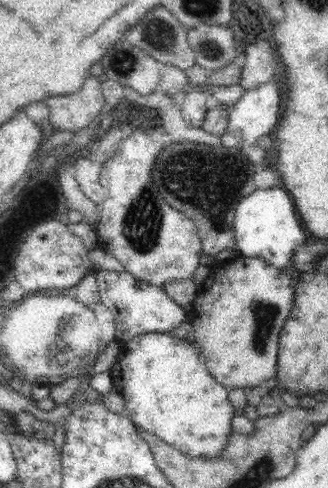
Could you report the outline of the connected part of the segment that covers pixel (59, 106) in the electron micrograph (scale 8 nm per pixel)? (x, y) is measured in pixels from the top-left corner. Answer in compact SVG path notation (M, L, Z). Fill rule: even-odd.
M88 78L75 93L46 100L54 130L80 133L94 124L106 104L100 85L96 78Z

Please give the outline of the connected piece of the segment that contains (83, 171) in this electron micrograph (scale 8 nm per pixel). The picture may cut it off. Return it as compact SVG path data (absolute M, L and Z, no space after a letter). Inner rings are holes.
M77 158L74 160L75 179L79 184L83 195L93 202L101 206L102 202L106 200L108 191L99 183L99 172L102 163L97 161L90 161L90 159Z

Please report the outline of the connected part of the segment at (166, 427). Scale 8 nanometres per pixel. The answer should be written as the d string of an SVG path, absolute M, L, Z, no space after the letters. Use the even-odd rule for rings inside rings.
M146 333L124 343L116 364L111 368L113 390L125 402L129 418L158 438L180 450L187 457L216 456L226 444L230 428L230 419L237 411L228 401L228 388L218 384L206 370L198 350L186 339L179 339L170 333Z

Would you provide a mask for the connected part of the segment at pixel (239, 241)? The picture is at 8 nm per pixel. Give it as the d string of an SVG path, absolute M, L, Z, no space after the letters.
M257 188L252 194L243 198L236 208L234 232L235 248L241 256L262 258L266 263L281 270L293 264L293 256L298 244L302 246L306 242L306 234L294 214L294 206L288 194L280 188L274 188L274 190Z

